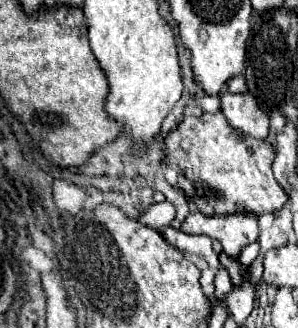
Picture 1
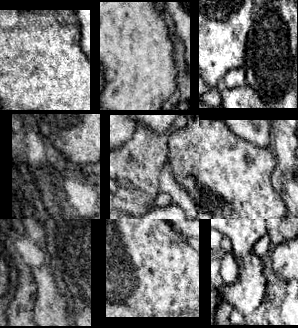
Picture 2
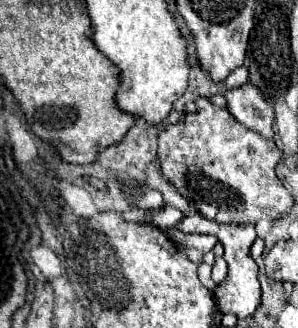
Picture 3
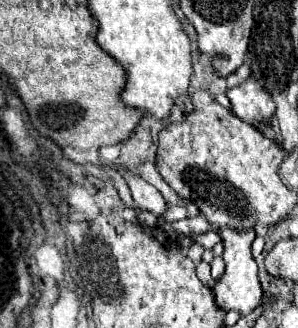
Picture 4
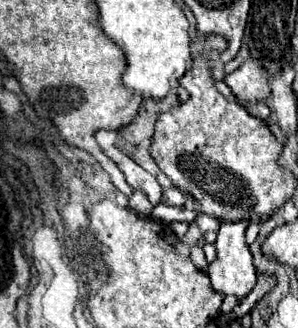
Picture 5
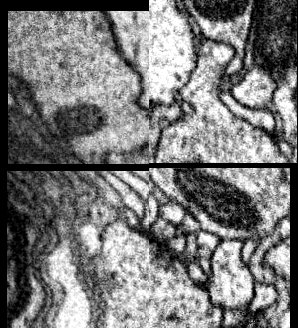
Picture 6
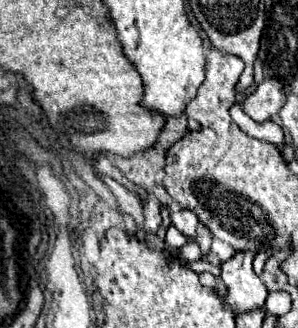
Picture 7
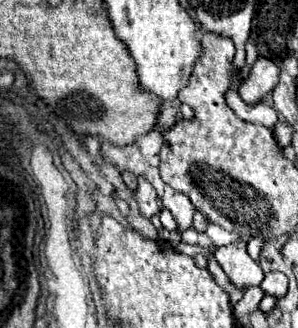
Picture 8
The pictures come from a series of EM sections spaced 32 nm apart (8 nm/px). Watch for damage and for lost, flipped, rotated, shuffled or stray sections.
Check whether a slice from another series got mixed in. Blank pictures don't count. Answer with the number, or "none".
none

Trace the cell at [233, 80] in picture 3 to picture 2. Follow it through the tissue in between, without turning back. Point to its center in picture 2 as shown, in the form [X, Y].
[238, 78]

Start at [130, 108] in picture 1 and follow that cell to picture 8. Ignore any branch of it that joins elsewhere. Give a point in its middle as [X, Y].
[142, 1]

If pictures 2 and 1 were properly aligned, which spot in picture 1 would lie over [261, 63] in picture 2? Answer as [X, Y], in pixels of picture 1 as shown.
[262, 66]

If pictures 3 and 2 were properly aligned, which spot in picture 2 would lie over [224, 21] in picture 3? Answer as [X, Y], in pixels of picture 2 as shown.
[224, 17]

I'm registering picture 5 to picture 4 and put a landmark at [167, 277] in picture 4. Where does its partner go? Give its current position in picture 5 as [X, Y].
[161, 264]

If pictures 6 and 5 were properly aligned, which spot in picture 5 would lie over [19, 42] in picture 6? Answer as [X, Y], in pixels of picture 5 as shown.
[7, 17]

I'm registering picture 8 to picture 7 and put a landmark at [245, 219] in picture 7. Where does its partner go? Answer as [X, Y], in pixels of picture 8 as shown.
[239, 203]

